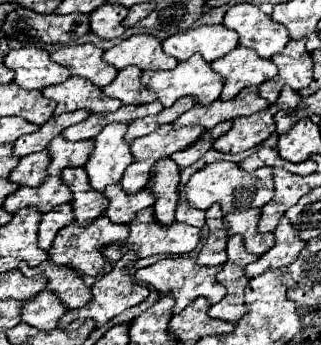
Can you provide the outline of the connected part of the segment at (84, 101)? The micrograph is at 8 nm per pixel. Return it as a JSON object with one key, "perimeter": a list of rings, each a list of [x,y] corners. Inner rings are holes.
{"perimeter":[[[70,77],[62,85],[50,85],[42,89],[42,95],[56,101],[54,115],[76,109],[86,109],[90,113],[114,113],[122,105],[118,103],[118,99],[102,95],[98,87],[94,87],[88,79],[82,77]]]}

